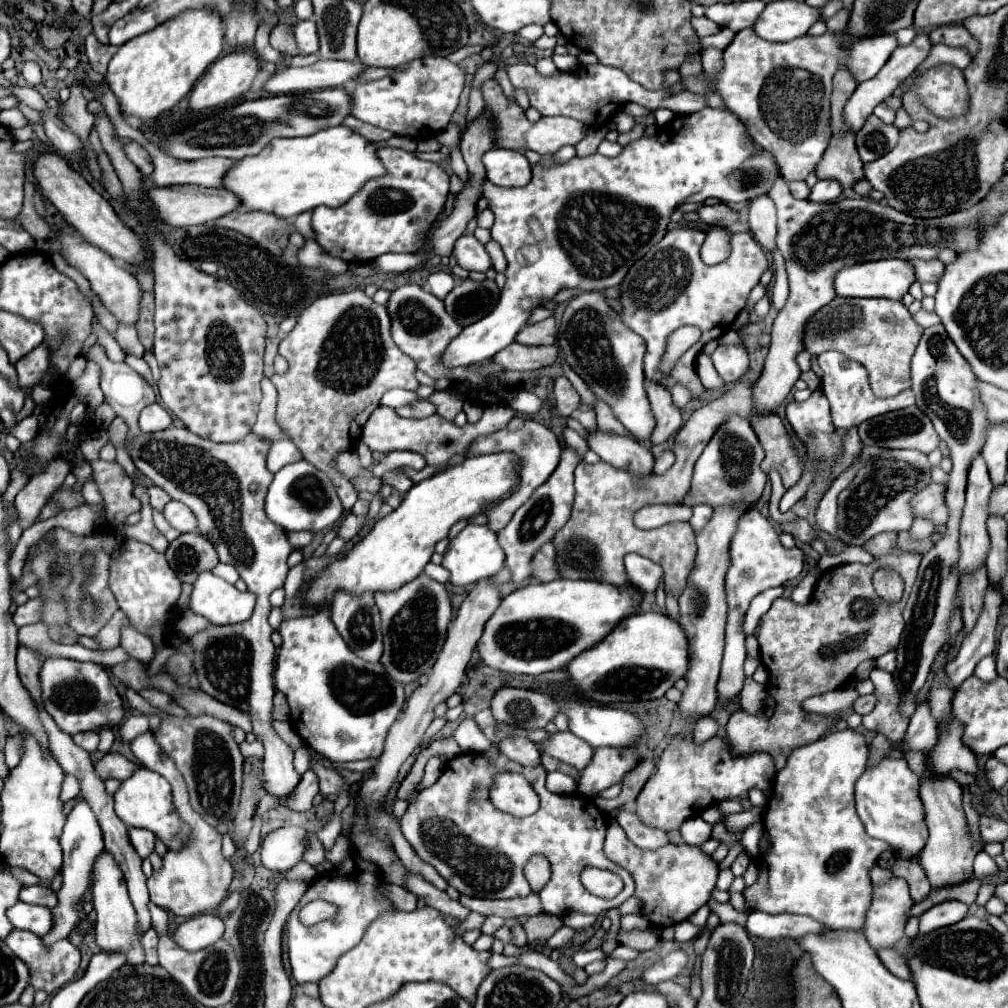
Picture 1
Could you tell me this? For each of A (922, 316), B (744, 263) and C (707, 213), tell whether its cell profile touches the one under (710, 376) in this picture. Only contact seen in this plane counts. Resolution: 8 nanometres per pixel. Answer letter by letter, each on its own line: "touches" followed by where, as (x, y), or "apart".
A: apart
B: touches (696, 372)
C: apart

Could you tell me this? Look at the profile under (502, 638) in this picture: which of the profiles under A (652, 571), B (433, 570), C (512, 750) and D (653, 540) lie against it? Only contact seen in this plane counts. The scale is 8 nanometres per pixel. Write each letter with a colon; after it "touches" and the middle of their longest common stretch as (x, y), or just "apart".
A: touches (638, 588)
B: apart
C: apart
D: touches (582, 579)

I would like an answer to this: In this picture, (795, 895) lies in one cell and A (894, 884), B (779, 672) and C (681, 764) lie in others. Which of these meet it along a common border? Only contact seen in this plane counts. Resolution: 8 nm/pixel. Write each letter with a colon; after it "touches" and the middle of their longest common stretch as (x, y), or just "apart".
A: touches (867, 907)
B: touches (803, 744)
C: touches (773, 779)

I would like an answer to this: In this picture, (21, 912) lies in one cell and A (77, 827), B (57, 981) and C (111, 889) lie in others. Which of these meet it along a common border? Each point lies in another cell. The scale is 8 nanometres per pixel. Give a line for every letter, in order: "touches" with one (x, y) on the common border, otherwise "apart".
A: touches (52, 925)
B: touches (29, 931)
C: apart

